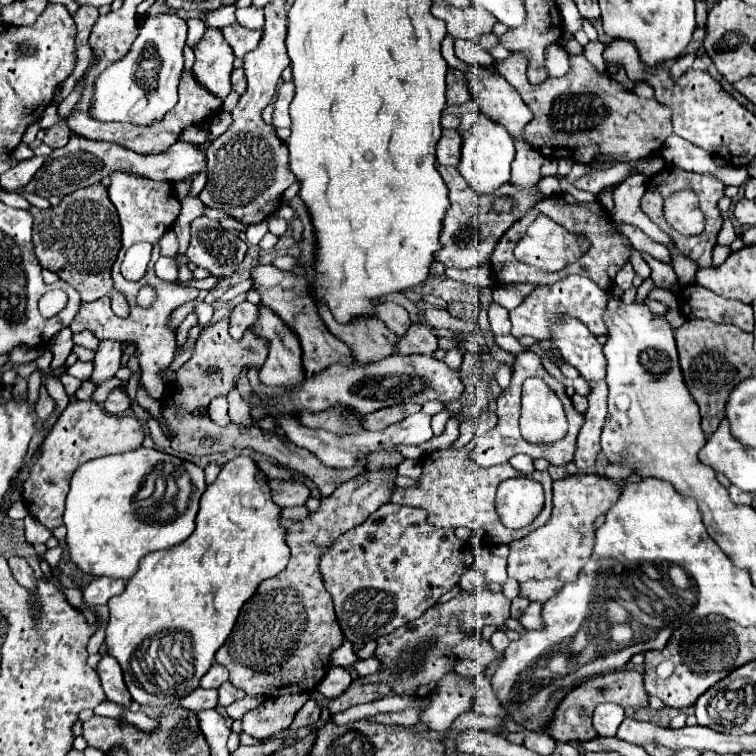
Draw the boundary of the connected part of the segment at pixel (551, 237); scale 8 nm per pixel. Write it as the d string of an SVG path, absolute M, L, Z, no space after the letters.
M539 214L527 228L523 240L529 240L531 264L551 272L569 266L579 254L583 254L583 250L587 250L585 238L575 238L575 234L563 230L563 226L543 214Z

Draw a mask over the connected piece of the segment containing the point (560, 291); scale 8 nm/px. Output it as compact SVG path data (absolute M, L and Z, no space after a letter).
M567 276L567 278L557 280L551 286L539 286L523 300L523 304L519 308L509 312L511 314L511 324L513 324L511 334L515 338L533 336L537 340L549 340L547 318L561 316L561 314L569 314L569 316L579 318L595 336L607 334L607 326L603 322L603 314L607 310L607 298L609 298L609 294L585 276Z

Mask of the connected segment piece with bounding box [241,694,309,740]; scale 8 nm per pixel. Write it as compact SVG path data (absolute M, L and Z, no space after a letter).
M307 694L301 696L291 696L291 698L279 698L275 702L263 702L261 706L249 710L241 722L243 722L243 732L249 736L261 740L269 738L271 734L289 728L293 722L295 712L309 700Z

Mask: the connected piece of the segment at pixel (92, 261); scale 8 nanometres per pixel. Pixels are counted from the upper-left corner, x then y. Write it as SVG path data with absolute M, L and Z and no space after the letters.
M93 184L63 196L57 206L47 210L31 206L29 210L35 218L33 246L41 266L69 282L81 294L83 302L111 296L115 302L116 315L126 318L130 313L127 300L121 294L113 294L111 282L111 266L117 260L117 252L121 250L121 224L117 210L107 196L107 188L103 184Z

